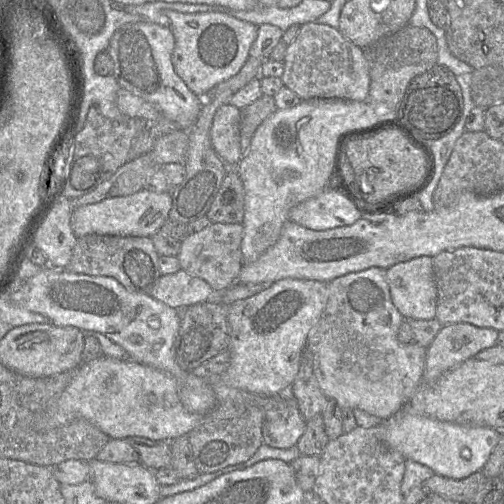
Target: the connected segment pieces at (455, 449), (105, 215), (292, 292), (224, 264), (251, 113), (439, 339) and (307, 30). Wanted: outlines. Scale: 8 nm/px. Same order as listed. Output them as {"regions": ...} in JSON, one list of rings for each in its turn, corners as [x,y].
{"regions":[[[[409,401],[401,410],[377,425],[378,438],[412,460],[431,468],[434,473],[452,479],[463,479],[481,471],[501,435],[492,428],[466,426],[440,421],[409,409]]],[[[142,189],[131,195],[107,198],[75,208],[71,215],[71,228],[77,238],[91,234],[151,238],[167,221],[171,207],[170,191],[155,193]]],[[[284,278],[256,295],[227,305],[231,363],[224,380],[254,395],[278,397],[289,392],[308,335],[320,320],[327,301],[328,283]]],[[[211,223],[200,232],[188,235],[181,242],[177,258],[181,269],[205,280],[214,291],[223,291],[238,281],[243,266],[241,241],[243,238],[242,224]]],[[[264,94],[252,104],[241,109],[240,150],[242,156],[247,153],[258,127],[276,110],[274,97]]],[[[469,323],[445,325],[427,348],[422,384],[432,384],[482,350],[496,345],[500,331]]],[[[317,22],[301,25],[297,37],[286,49],[284,65],[281,76],[284,85],[302,100],[367,99],[370,75],[363,49],[346,39],[338,28]]]]}

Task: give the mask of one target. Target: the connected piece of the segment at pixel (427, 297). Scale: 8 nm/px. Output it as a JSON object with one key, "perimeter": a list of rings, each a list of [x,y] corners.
{"perimeter":[[[420,256],[386,270],[393,304],[405,321],[430,320],[436,316],[437,289],[433,258]]]}

